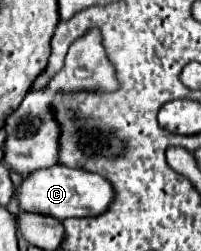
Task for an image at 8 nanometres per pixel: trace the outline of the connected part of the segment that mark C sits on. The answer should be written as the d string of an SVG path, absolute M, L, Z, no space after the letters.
M54 165L50 169L38 169L30 173L16 193L22 211L50 215L60 221L70 217L98 217L106 213L114 201L114 187L108 179L84 169L70 169L66 165Z

